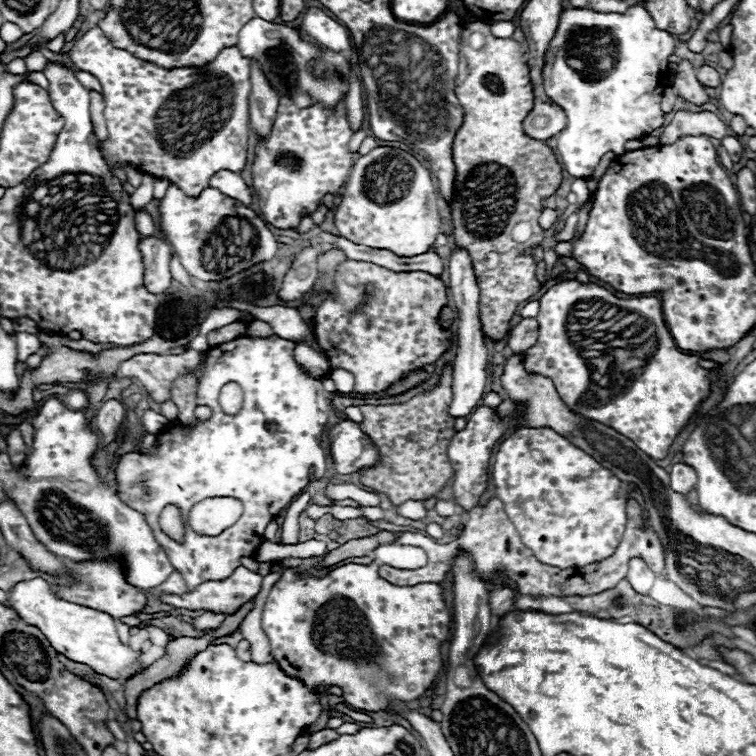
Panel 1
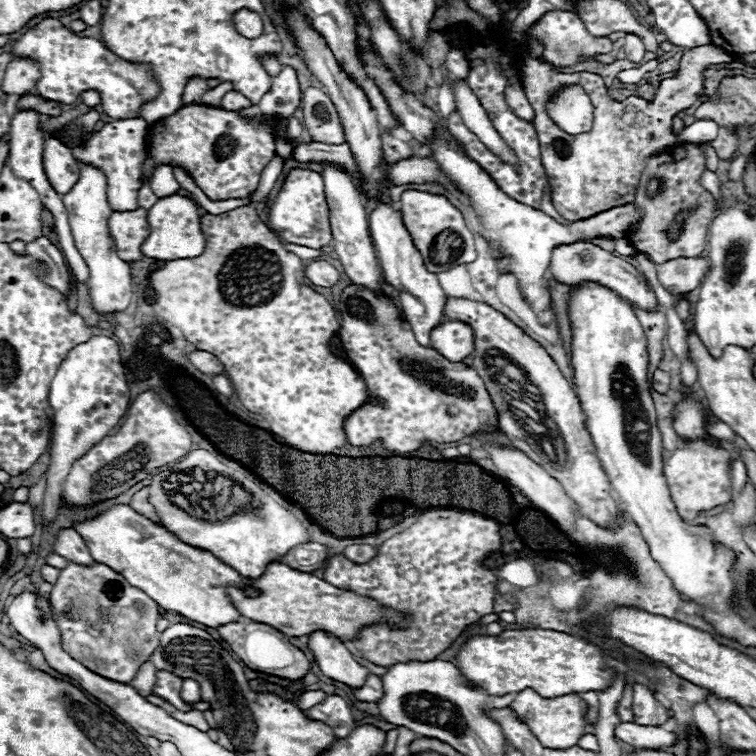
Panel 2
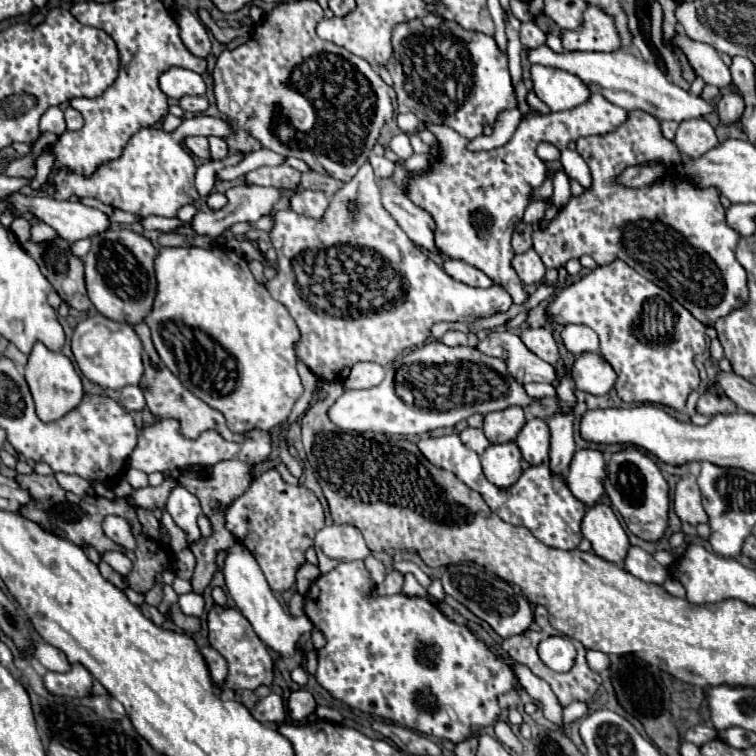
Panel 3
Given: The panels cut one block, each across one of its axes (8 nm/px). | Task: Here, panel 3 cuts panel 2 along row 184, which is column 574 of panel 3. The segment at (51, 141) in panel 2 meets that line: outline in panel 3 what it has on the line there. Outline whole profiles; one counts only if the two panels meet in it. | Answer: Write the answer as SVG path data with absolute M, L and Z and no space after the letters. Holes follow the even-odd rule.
M548 46L528 50L528 58L532 64L544 64L552 68L560 68L572 72L582 78L582 82L590 88L590 92L602 94L612 104L624 110L642 110L652 114L658 120L690 120L698 116L708 116L714 112L714 106L702 100L700 96L692 96L690 92L672 84L656 64L646 62L642 56L632 54L628 50L618 52L564 52L556 54Z

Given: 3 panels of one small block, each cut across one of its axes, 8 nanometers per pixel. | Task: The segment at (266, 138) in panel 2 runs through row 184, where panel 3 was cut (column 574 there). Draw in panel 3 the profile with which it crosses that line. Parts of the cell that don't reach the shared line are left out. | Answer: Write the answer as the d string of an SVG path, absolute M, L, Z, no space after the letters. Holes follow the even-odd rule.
M630 112L630 120L604 136L586 136L578 142L578 154L588 160L592 188L558 212L546 230L534 232L534 250L546 268L560 268L570 258L588 254L604 266L612 260L626 260L636 272L668 290L704 326L728 316L748 302L746 270L734 252L740 234L726 224L716 188L698 190L688 180L664 178L646 188L622 188L616 184L618 172L630 164L662 160L682 162L682 154L660 132L660 122L646 112Z

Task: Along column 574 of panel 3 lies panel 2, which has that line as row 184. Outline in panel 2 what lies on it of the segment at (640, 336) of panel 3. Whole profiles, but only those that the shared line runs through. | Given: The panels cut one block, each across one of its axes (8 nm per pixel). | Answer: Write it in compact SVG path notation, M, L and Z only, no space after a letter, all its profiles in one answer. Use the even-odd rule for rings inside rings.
M292 168L286 174L286 180L276 194L270 212L268 212L270 228L290 244L308 246L308 248L324 248L332 244L332 230L330 230L330 214L328 202L324 198L324 182L322 176L314 170Z

